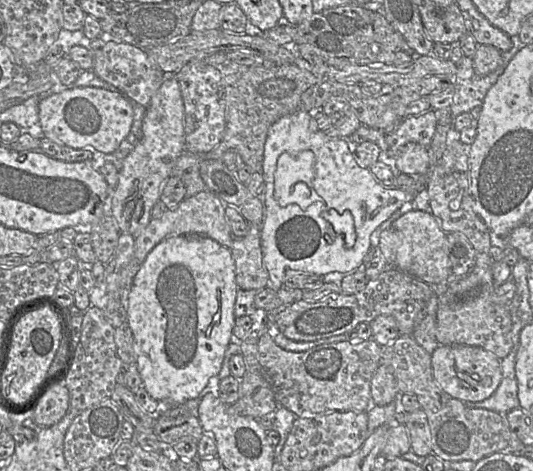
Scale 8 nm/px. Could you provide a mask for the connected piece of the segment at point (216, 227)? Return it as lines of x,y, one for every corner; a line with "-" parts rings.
208,190
201,191
191,197
186,197
175,209
168,209
161,217
150,219
146,227
135,238
133,260
122,270
122,286
128,288
146,259
148,253
162,240
169,236
198,234
207,236
220,245
231,248
234,237
225,216
225,204

